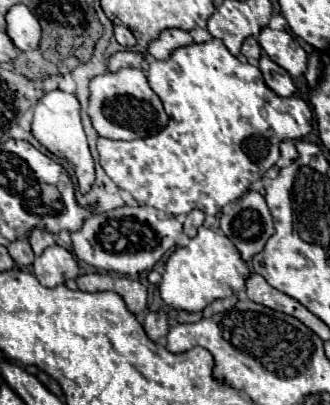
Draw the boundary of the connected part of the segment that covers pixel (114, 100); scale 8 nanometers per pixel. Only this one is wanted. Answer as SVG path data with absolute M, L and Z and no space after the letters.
M122 68L118 72L106 72L90 80L90 106L88 116L94 130L102 138L110 140L134 140L150 138L166 128L168 114L164 112L162 100L150 88L146 74L140 68Z

